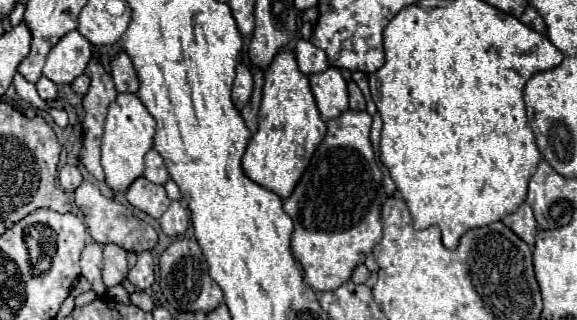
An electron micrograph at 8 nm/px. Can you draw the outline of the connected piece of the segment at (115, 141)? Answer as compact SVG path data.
M117 94L115 102L111 102L107 118L105 118L105 132L101 142L101 164L105 168L105 182L111 190L125 192L129 184L143 174L143 158L147 150L153 148L155 136L155 118L149 114L145 104L139 100L137 94Z

